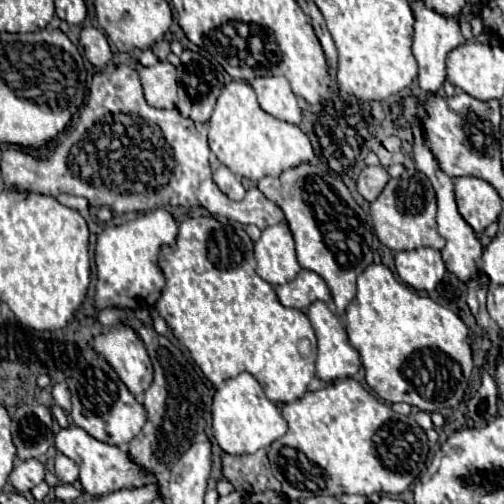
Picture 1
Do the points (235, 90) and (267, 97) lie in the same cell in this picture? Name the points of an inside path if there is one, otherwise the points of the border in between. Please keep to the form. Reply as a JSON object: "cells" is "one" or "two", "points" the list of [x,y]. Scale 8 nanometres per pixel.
{"cells":"two","points":[[249,82],[256,92],[260,107],[266,113],[276,117],[276,119],[280,119],[280,121],[287,121],[297,126],[302,125]]}

